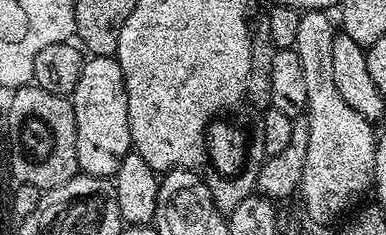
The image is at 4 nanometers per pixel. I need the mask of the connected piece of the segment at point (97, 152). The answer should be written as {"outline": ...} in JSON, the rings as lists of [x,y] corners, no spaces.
{"outline":[[[90,56],[79,74],[79,84],[71,98],[75,111],[75,151],[77,168],[90,177],[112,178],[119,163],[130,153],[133,140],[129,130],[127,87],[116,56]]]}

